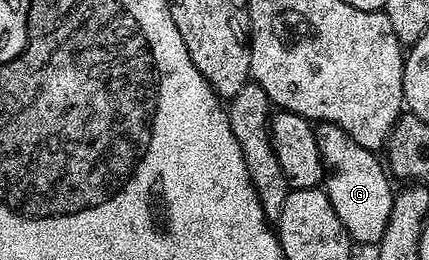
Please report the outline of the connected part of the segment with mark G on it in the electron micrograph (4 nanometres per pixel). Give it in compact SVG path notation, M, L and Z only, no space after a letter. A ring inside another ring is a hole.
M330 122L316 123L315 140L319 144L319 156L325 169L323 189L331 200L331 208L335 208L339 220L343 220L343 228L347 228L354 243L380 243L387 228L387 220L391 216L395 193L395 186L392 186L394 183L382 159L380 162L374 151L363 148L363 144L355 144L355 140L351 140L351 136L343 132L343 128Z

